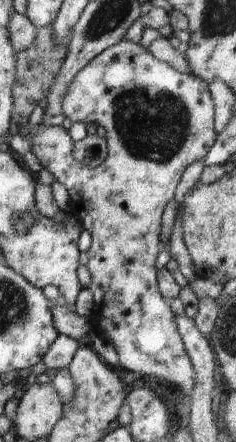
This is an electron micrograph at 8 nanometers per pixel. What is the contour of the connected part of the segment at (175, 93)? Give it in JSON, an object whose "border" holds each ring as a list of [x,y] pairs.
{"border":[[[123,39],[121,42],[104,50],[102,54],[98,54],[96,58],[92,58],[92,61],[88,62],[88,64],[76,74],[74,84],[70,84],[70,90],[68,90],[68,94],[64,96],[64,112],[66,112],[66,117],[71,119],[73,123],[82,122],[84,124],[97,124],[98,127],[104,127],[107,133],[106,143],[108,154],[106,160],[104,160],[103,164],[91,168],[90,166],[80,164],[80,162],[76,160],[76,142],[72,137],[70,129],[66,130],[64,126],[54,127],[42,123],[41,125],[35,126],[32,131],[34,134],[34,155],[38,157],[43,167],[47,168],[61,184],[64,184],[64,186],[68,188],[72,202],[80,209],[82,226],[92,235],[92,246],[90,246],[87,252],[87,267],[91,276],[88,289],[94,298],[94,308],[92,308],[93,312],[91,316],[93,329],[99,329],[102,334],[108,336],[108,342],[112,342],[112,346],[114,346],[116,354],[118,354],[119,367],[122,370],[125,372],[137,372],[142,375],[143,378],[156,376],[160,379],[164,379],[178,388],[182,400],[188,403],[195,389],[195,370],[192,369],[192,364],[186,353],[184,342],[182,342],[182,338],[180,334],[178,334],[178,330],[176,330],[176,324],[174,324],[174,310],[168,308],[166,300],[164,300],[164,298],[160,296],[160,292],[158,292],[158,284],[156,284],[156,278],[158,278],[158,276],[156,276],[156,258],[158,258],[158,254],[160,254],[160,228],[163,212],[165,208],[169,206],[168,203],[170,200],[174,198],[176,188],[180,183],[184,170],[190,165],[195,164],[198,160],[204,160],[207,157],[207,153],[214,147],[215,140],[218,138],[218,130],[215,128],[214,98],[211,96],[211,90],[208,89],[208,82],[190,73],[184,74],[184,72],[174,70],[170,64],[156,60],[156,58],[150,54],[148,48],[143,48],[139,43],[135,44],[132,41]]]}

